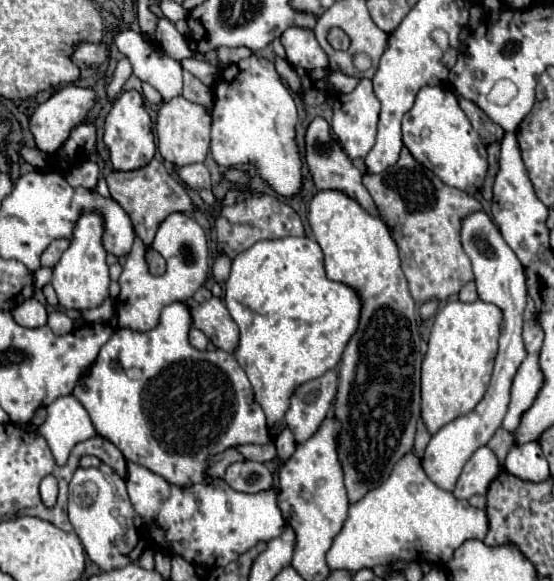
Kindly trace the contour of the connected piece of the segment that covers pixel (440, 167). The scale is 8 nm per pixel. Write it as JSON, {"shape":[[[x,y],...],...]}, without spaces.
{"shape":[[[423,87],[417,93],[415,105],[403,117],[403,143],[411,155],[431,169],[445,185],[475,193],[481,191],[487,175],[487,147],[485,157],[479,151],[479,135],[461,111],[455,95],[445,87]]]}

